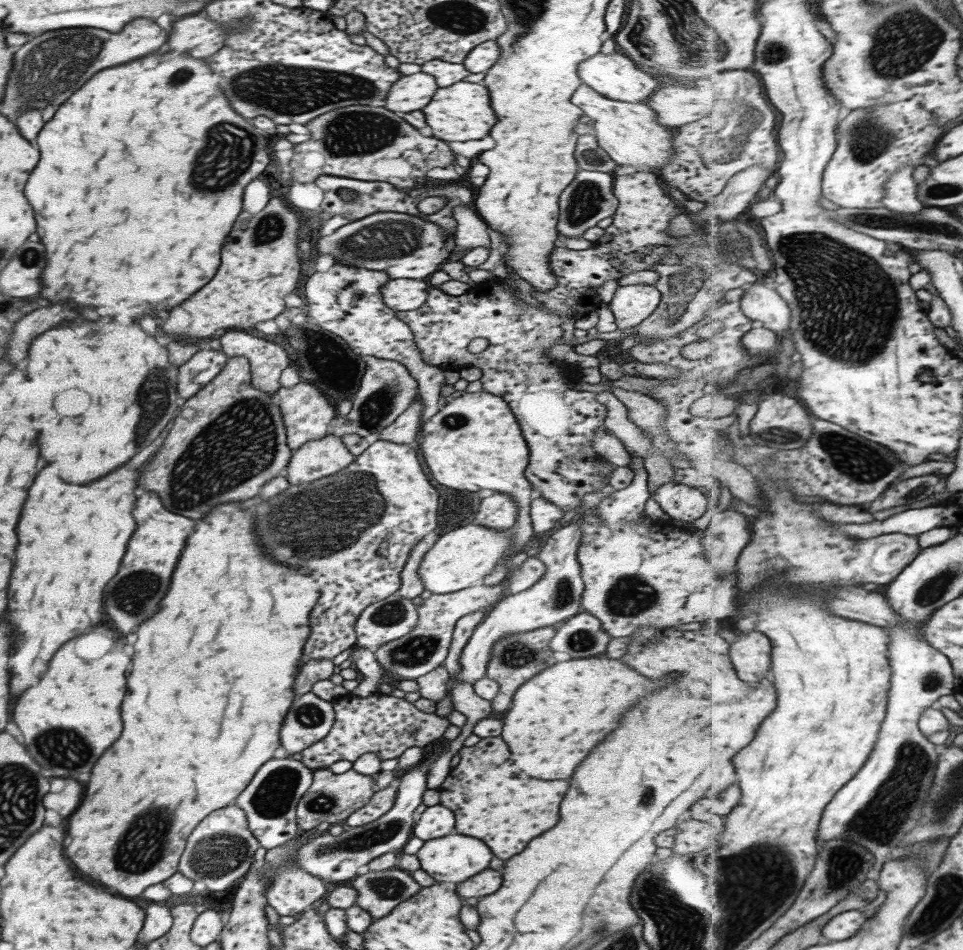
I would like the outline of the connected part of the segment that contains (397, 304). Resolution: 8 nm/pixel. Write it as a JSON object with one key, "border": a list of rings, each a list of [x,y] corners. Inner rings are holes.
{"border":[[[393,279],[379,287],[379,292],[385,306],[395,311],[409,311],[423,304],[428,288],[425,279]]]}

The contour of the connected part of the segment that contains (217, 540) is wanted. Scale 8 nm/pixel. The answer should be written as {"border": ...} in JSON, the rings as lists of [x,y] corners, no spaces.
{"border":[[[221,504],[215,506],[203,520],[197,522],[195,532],[187,538],[187,544],[177,560],[177,566],[171,576],[171,584],[167,594],[161,600],[159,614],[149,618],[145,624],[137,628],[137,640],[133,644],[133,658],[131,658],[131,672],[127,676],[127,690],[121,704],[121,720],[123,732],[107,752],[99,756],[95,766],[89,772],[89,780],[85,784],[83,800],[79,802],[77,810],[67,820],[67,844],[63,854],[69,858],[73,868],[89,880],[97,882],[105,888],[105,892],[119,894],[119,896],[139,896],[147,886],[160,884],[177,872],[177,860],[185,848],[185,840],[195,824],[207,816],[209,812],[233,804],[234,798],[249,784],[258,768],[271,759],[275,748],[279,746],[279,724],[281,718],[291,707],[295,699],[293,681],[299,668],[297,663],[301,658],[305,639],[309,635],[309,614],[317,601],[317,576],[309,576],[303,568],[283,568],[281,564],[271,564],[263,552],[255,544],[255,536],[251,532],[251,516],[239,510],[237,504]]]}

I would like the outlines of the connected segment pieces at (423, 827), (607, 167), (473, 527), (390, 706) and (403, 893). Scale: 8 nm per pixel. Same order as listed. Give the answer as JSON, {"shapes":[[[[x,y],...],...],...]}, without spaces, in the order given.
{"shapes":[[[[439,803],[427,807],[412,827],[412,835],[422,841],[447,836],[453,830],[453,814],[439,806]]],[[[593,134],[579,135],[574,150],[574,159],[579,169],[613,174],[615,161],[599,148]]],[[[472,522],[457,524],[455,530],[437,536],[433,545],[425,551],[417,571],[419,580],[423,588],[431,594],[447,594],[473,585],[481,585],[483,577],[509,551],[509,543],[511,528],[501,532]]],[[[350,693],[332,701],[334,712],[334,721],[327,735],[321,740],[314,742],[311,746],[301,750],[300,762],[311,771],[315,769],[327,769],[330,764],[337,760],[347,760],[353,762],[357,760],[361,754],[375,754],[379,760],[389,760],[389,758],[397,758],[405,749],[413,746],[419,746],[426,749],[434,742],[442,740],[442,734],[445,733],[448,726],[447,719],[443,719],[435,713],[427,714],[417,710],[413,703],[405,701],[403,698],[396,698],[391,695],[369,695],[365,698],[355,696]]],[[[397,868],[365,872],[349,880],[349,887],[355,890],[355,905],[365,910],[372,919],[379,919],[395,908],[395,905],[418,892],[419,887],[408,871]]]]}

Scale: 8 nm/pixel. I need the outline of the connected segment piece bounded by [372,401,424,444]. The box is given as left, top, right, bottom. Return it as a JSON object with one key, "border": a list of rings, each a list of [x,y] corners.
{"border":[[[413,402],[405,409],[390,425],[379,430],[379,433],[373,434],[372,439],[387,440],[387,442],[395,442],[397,444],[413,444],[415,434],[420,430],[422,422],[421,411],[424,407],[422,402]]]}

